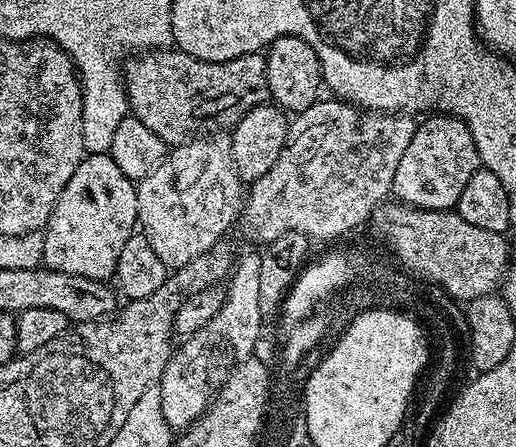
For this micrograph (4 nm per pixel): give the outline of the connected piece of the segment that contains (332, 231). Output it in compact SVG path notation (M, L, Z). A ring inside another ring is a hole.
M334 97L320 98L309 109L298 112L290 120L285 149L265 177L250 184L241 207L243 231L255 245L277 241L281 233L305 233L312 240L335 239L347 235L354 227L374 216L377 208L392 194L393 177L397 177L397 165L413 141L416 120L407 113L364 111Z

